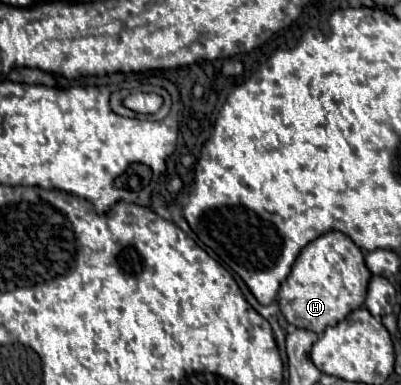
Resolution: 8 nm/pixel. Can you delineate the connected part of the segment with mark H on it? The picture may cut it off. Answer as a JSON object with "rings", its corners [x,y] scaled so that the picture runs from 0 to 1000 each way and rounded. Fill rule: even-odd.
{"rings":[[[813,603],[758,639],[743,660],[723,717],[703,732],[693,758],[698,805],[738,852],[803,868],[818,847],[843,842],[908,790],[923,717],[903,649],[858,603]]]}

